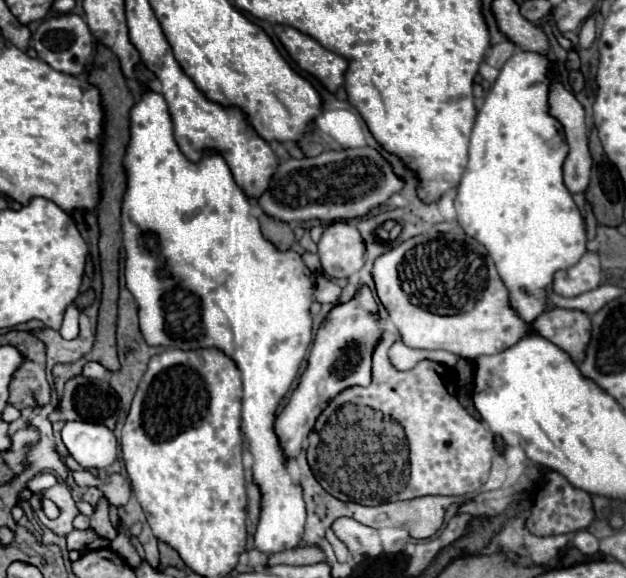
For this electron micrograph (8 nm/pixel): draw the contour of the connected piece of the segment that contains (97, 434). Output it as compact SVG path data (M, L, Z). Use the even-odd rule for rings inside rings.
M68 422L62 428L62 442L70 456L86 470L100 470L116 460L116 436L102 424Z

